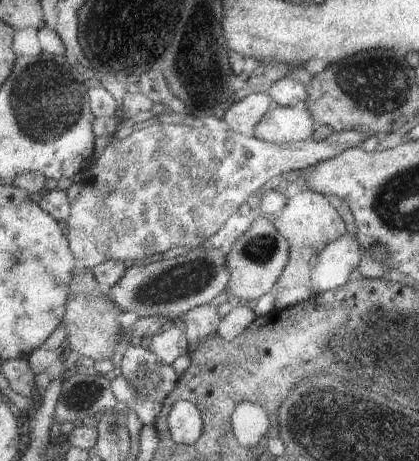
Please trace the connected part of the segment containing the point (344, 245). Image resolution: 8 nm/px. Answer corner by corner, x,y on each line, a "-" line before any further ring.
349,232
331,242
314,264
314,290
323,293
344,286
351,280
352,272
358,270
362,259
363,246

